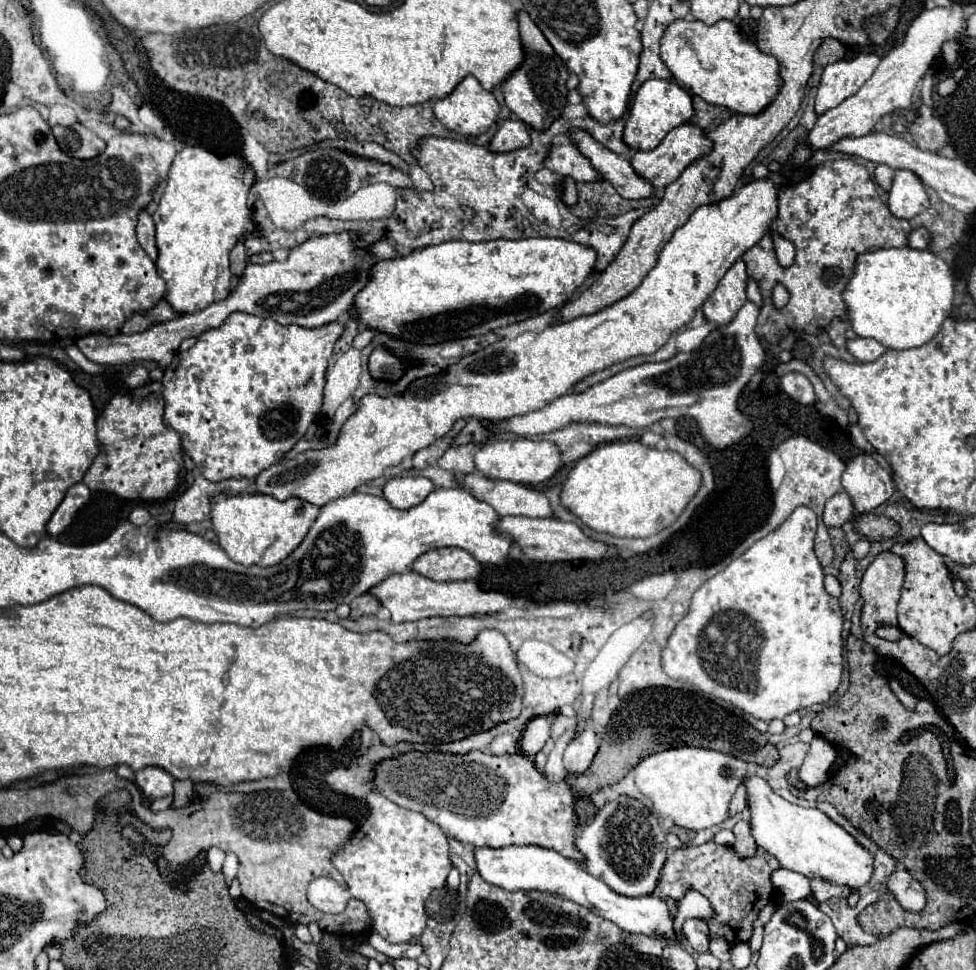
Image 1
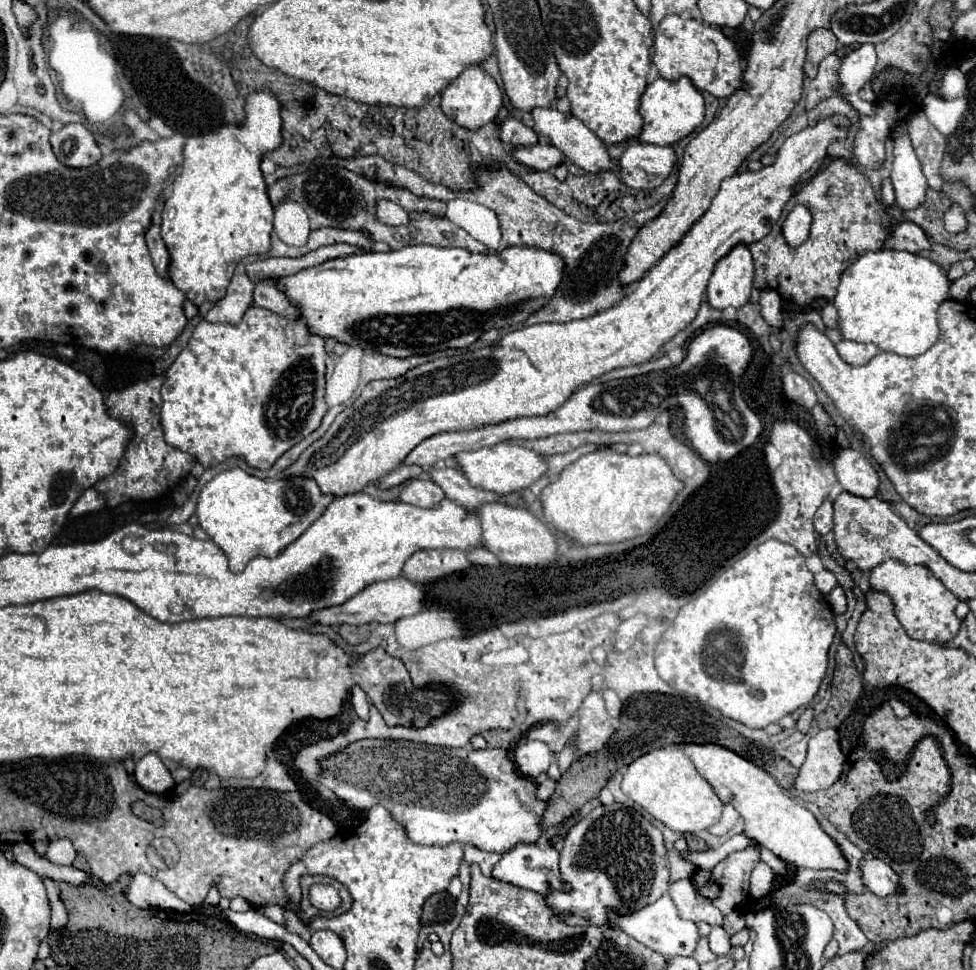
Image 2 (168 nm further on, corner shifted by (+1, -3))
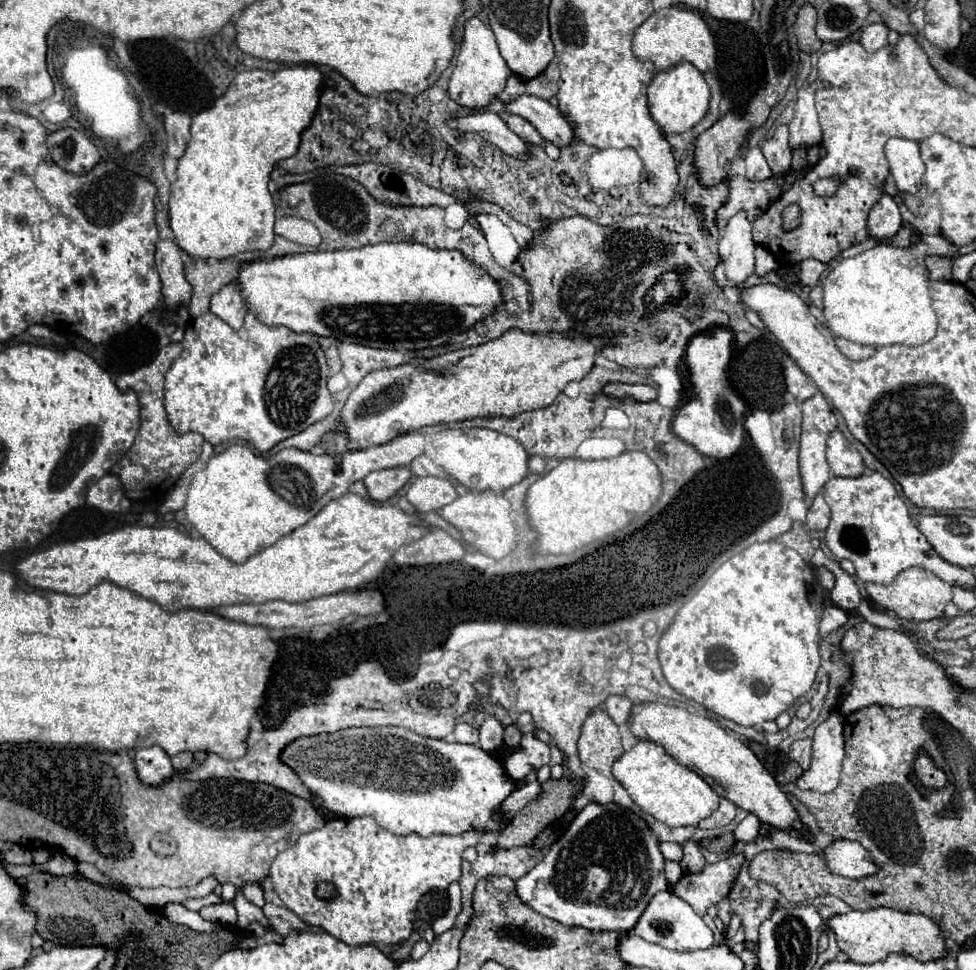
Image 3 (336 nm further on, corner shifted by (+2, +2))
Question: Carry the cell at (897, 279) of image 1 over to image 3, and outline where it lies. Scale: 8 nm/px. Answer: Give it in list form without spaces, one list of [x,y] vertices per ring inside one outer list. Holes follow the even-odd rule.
[[[923,236],[921,242],[911,248],[879,244],[859,256],[845,258],[831,268],[829,276],[823,280],[823,312],[833,334],[867,346],[921,346],[931,340],[937,332],[937,316],[929,296],[929,272],[923,264],[925,256],[931,252],[929,244],[947,244],[947,240],[941,236]]]

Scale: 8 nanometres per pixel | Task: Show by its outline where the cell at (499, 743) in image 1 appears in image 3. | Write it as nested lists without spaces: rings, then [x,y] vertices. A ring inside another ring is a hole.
[[[457,724],[455,726],[455,740],[461,744],[477,744],[479,742],[479,730],[469,724]]]

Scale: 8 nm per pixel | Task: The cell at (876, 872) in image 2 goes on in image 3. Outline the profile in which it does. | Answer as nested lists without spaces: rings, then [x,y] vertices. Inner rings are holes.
[[[835,840],[823,854],[825,864],[833,874],[845,878],[867,878],[877,874],[877,866],[871,860],[871,854],[859,844],[851,840]]]

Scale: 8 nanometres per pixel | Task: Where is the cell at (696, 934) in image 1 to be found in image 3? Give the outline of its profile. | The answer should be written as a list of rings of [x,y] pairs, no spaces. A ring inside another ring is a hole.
[[[731,854],[715,864],[707,864],[697,874],[685,874],[675,886],[669,886],[669,890],[685,900],[697,916],[705,916],[709,906],[729,896],[743,864],[743,854]]]

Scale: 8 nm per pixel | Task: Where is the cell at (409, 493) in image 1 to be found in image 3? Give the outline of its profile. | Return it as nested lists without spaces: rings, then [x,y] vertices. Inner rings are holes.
[[[415,478],[407,488],[407,500],[419,512],[437,512],[443,506],[451,504],[459,494],[453,484],[445,478]]]

